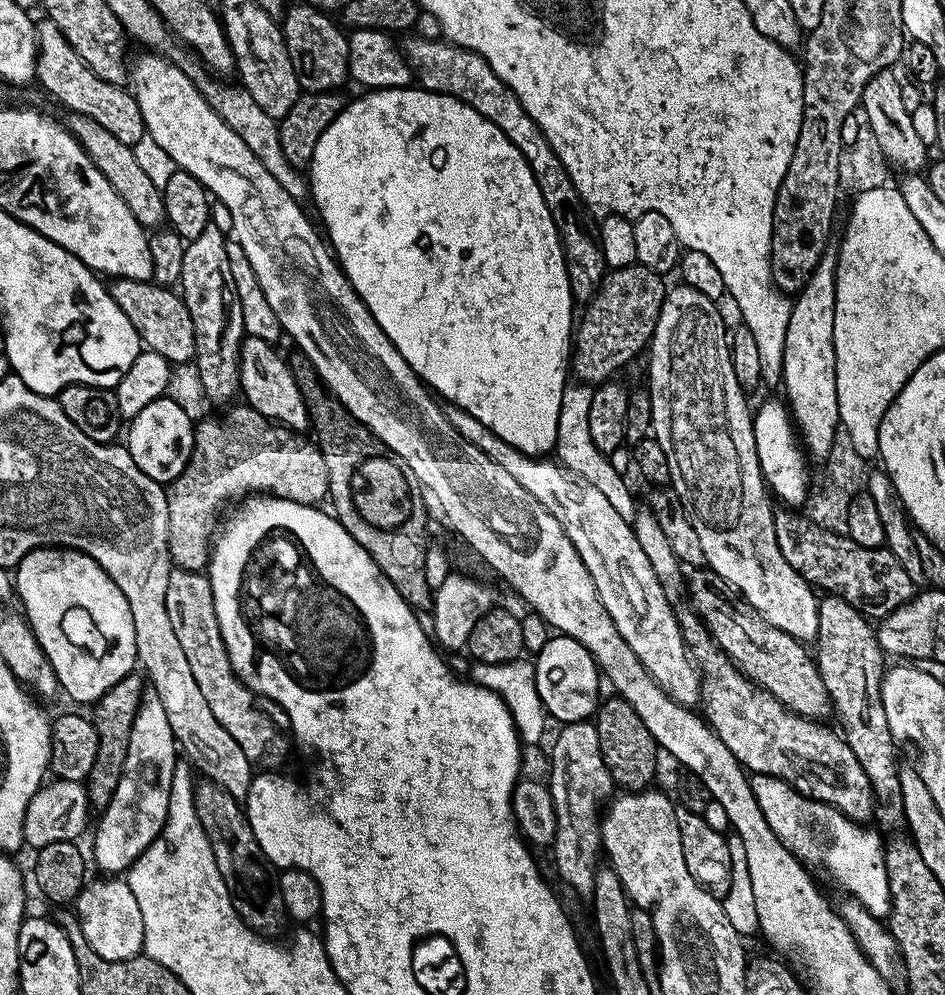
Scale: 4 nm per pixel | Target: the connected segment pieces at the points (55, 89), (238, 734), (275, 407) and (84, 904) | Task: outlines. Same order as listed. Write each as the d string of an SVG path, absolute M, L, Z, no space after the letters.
M47 18L41 20L42 22L39 21L36 24L38 49L36 80L38 84L41 84L58 103L69 108L67 110L69 113L92 118L94 122L98 122L98 126L102 126L110 134L114 134L114 138L118 138L118 142L126 142L133 146L139 145L139 140L143 141L146 133L144 119L135 96L121 85L111 84L98 78L98 74L94 74L94 70L90 70L90 66L86 66L86 62L82 62L82 58L78 58L74 46L70 46L70 42L66 42L62 30L58 30L56 23Z
M173 567L170 582L166 586L166 614L170 614L170 626L174 626L174 635L186 653L186 662L190 662L190 670L194 674L194 682L198 682L198 690L202 690L202 698L210 705L210 710L222 726L226 726L230 738L242 746L242 750L256 756L276 756L280 752L280 740L276 737L276 724L256 705L257 693L253 692L232 669L228 651L222 638L222 630L218 626L218 614L214 614L214 594L204 572L191 572Z
M245 335L240 342L240 392L247 404L254 410L258 410L258 414L262 414L267 420L293 430L307 429L308 411L302 402L302 394L294 382L294 374L288 369L287 359L283 355L279 356L276 350L262 338Z
M100 879L104 880L85 883L80 891L80 897L74 905L76 919L94 954L107 960L132 960L144 951L144 927L142 910L138 910L138 898L134 898L134 890L130 890L127 879Z

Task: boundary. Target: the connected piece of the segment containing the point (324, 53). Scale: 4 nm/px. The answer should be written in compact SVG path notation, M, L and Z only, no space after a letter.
M296 4L290 8L283 13L282 27L286 50L290 54L290 66L294 66L294 78L298 78L301 89L305 92L335 92L343 89L344 80L349 79L348 37L345 29L339 23L336 25L328 17L331 15L327 11L319 7L316 9L312 4Z

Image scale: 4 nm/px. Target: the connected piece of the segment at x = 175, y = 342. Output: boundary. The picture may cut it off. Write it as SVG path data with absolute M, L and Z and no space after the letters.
M125 276L113 279L113 281L113 284L107 285L108 293L114 298L118 310L122 310L122 314L126 314L126 318L130 318L130 326L134 326L134 330L140 335L141 345L147 351L161 355L172 366L184 364L187 360L189 363L196 355L196 335L194 334L194 322L190 322L190 310L186 310L184 297L180 295L179 291L155 282L131 280Z

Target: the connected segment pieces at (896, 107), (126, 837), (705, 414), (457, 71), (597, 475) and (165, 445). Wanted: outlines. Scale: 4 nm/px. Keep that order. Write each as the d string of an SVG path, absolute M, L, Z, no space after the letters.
M885 70L876 72L870 82L864 87L862 101L862 116L867 126L873 131L874 137L878 138L878 145L882 148L882 154L888 160L893 169L901 168L904 174L920 174L925 171L929 163L929 145L918 138L914 131L912 114L907 113L902 102L902 80L895 76L895 71Z
M151 684L145 685L139 710L131 724L126 762L118 786L107 807L101 811L100 822L94 834L92 860L104 871L101 873L125 873L160 836L168 820L170 794L176 782L173 766L176 752L178 756L178 745L162 700Z
M680 282L677 285L677 288L669 287L665 291L662 310L658 314L658 322L652 335L652 343L646 352L646 357L648 356L646 387L652 399L651 435L662 446L662 450L666 450L666 458L670 462L671 491L675 492L676 497L682 502L684 513L690 518L690 526L694 526L695 532L698 533L698 539L702 541L702 554L706 554L707 567L715 572L725 585L731 586L733 584L741 592L739 595L756 612L760 612L762 618L766 618L766 622L778 626L778 630L790 634L795 640L815 641L818 634L818 610L820 609L818 596L815 596L817 593L814 591L813 585L807 584L798 574L798 570L794 570L794 566L790 566L790 562L786 562L786 558L782 558L782 550L778 550L776 531L774 530L776 512L774 507L772 508L774 500L770 495L768 485L764 483L764 475L758 462L758 450L754 442L754 426L752 425L754 412L751 407L748 409L749 397L738 382L738 378L734 378L734 366L730 362L730 350L728 349L730 336L726 328L724 332L724 320L720 317L719 310L716 309L719 308L717 301L706 298L706 294L698 294L698 290L694 290L689 284Z
M415 34L409 35L408 41L403 41L402 51L408 64L412 67L415 83L428 92L441 92L447 96L458 98L464 104L469 104L482 118L494 122L514 146L526 158L534 178L538 182L538 190L542 190L542 199L546 202L546 210L550 210L550 218L554 218L554 226L560 235L560 244L564 247L564 261L566 274L570 278L570 290L573 301L587 302L592 299L601 280L606 275L606 265L600 249L600 237L597 225L592 224L593 213L587 204L574 190L574 182L570 182L570 174L566 174L566 166L554 154L550 142L542 134L542 130L526 114L522 102L514 94L514 90L507 88L490 70L486 58L476 52L459 48L457 44L449 44L447 40L427 40Z
M572 382L567 385L562 394L562 406L558 410L558 434L556 435L556 447L554 449L559 463L565 468L569 468L574 474L586 478L590 486L595 486L606 499L614 505L614 510L622 514L629 522L635 520L638 505L632 501L632 492L628 489L625 477L614 470L614 466L609 462L607 455L600 452L594 446L594 441L590 438L590 398L592 388L583 382Z
M161 398L150 402L136 417L130 420L126 428L128 441L126 447L134 462L150 478L165 486L172 483L186 466L194 446L194 420L176 400Z

